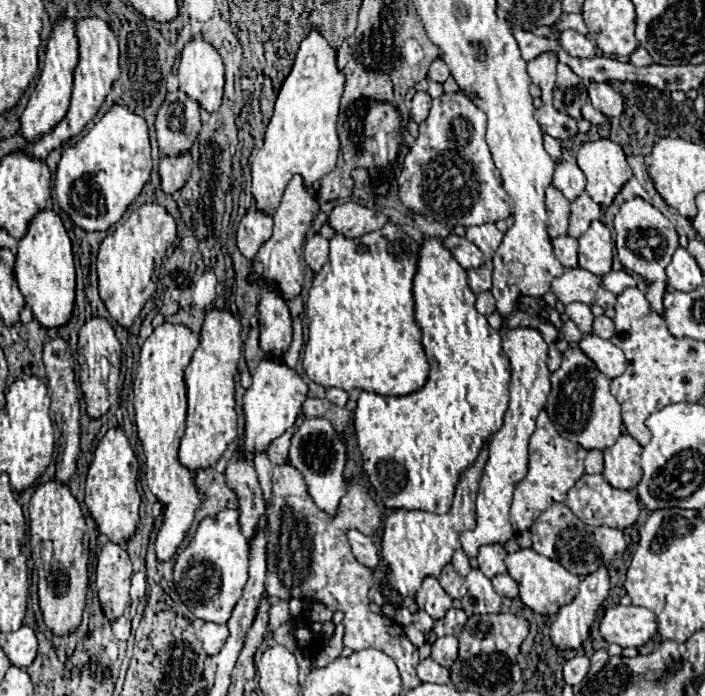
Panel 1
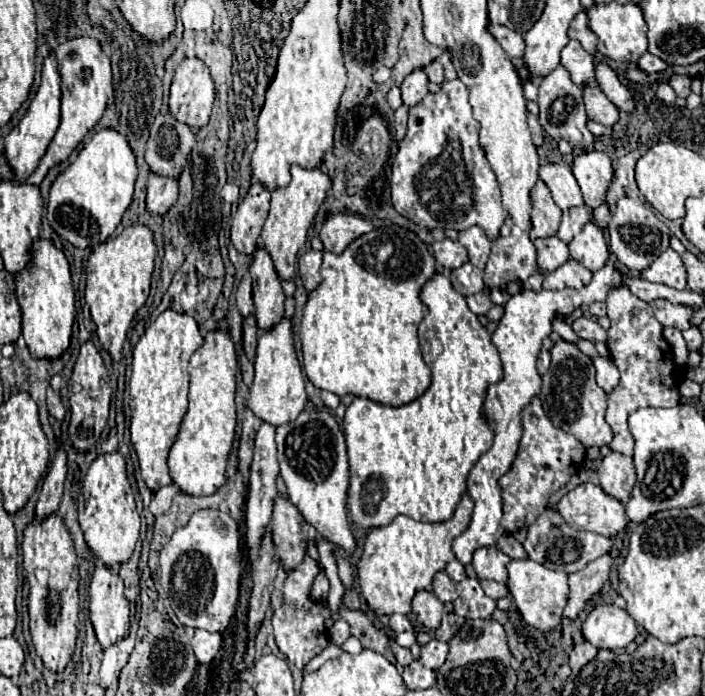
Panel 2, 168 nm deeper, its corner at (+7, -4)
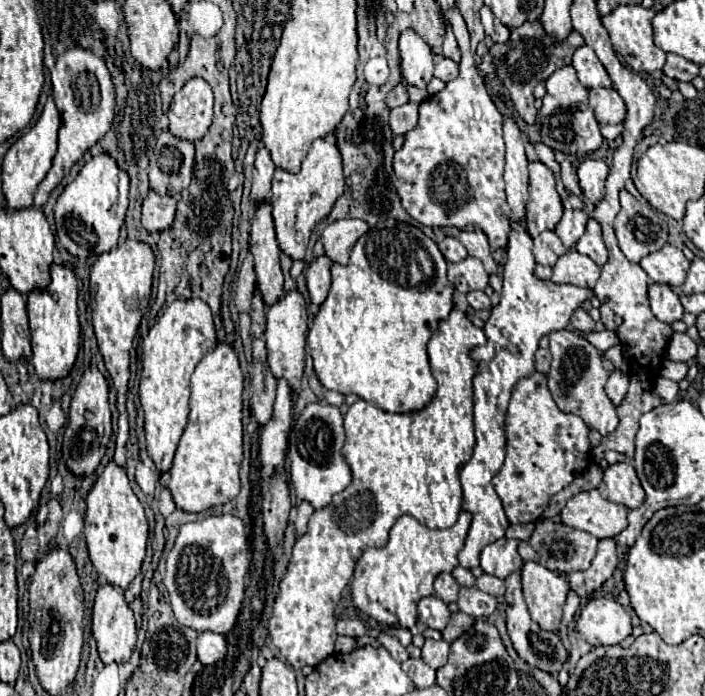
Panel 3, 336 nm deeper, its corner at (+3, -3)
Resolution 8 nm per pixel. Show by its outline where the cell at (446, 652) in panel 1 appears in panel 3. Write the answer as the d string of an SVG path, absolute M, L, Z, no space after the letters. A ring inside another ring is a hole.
M427 638L423 644L423 660L431 666L431 668L441 668L443 664L447 664L447 656L449 656L449 644L445 640L431 640Z

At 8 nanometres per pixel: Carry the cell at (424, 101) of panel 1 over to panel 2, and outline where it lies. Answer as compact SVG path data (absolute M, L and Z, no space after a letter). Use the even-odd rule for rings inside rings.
M417 69L417 71L411 71L405 81L401 83L401 93L403 93L403 103L413 107L417 105L429 91L427 91L427 75L423 69Z

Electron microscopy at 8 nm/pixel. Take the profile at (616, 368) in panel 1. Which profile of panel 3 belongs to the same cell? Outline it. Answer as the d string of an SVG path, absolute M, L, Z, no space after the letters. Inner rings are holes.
M613 370L613 372L609 374L609 380L607 380L607 386L605 386L605 392L607 392L607 396L611 398L611 402L617 404L617 402L621 402L621 398L625 396L627 386L629 386L629 376L623 374L621 370Z

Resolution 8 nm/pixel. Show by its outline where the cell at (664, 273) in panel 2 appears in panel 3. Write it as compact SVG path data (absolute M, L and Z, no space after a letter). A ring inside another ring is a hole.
M667 244L661 250L641 258L639 266L649 274L649 278L653 282L679 288L685 282L685 276L689 270L689 260L685 258L685 254L679 248Z

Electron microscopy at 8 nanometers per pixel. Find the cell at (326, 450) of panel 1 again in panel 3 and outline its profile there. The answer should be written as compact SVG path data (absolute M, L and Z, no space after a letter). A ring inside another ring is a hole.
M309 404L297 416L289 434L289 462L291 482L295 488L297 502L309 502L313 508L327 508L335 494L343 492L351 484L351 468L343 458L345 430L343 416L337 406L331 404Z

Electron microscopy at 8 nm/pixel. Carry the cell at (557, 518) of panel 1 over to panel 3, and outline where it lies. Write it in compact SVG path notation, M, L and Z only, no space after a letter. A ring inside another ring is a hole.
M541 518L537 520L537 526L535 526L535 532L529 540L529 544L533 546L533 550L539 554L539 562L549 568L549 570L555 570L555 572L563 572L563 574L569 574L569 572L575 572L575 570L587 570L591 560L595 558L597 554L597 544L599 540L589 534L589 532L581 532L581 530L575 530L563 522L553 522L553 520L547 520L547 518Z

